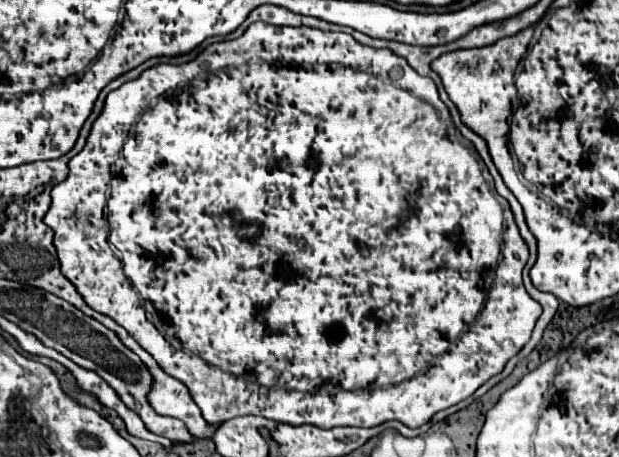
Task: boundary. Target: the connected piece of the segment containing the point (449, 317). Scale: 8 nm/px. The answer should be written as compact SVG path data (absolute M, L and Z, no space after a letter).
M251 23L239 39L213 43L203 53L199 53L193 61L183 63L183 65L159 63L159 65L143 71L139 75L139 79L123 83L119 89L111 91L105 99L105 107L101 111L101 115L97 117L97 121L87 137L83 151L69 161L69 171L71 171L69 177L63 183L53 187L53 191L51 191L53 201L51 201L47 215L43 217L43 223L49 225L55 233L53 245L59 255L61 273L75 285L77 293L85 299L85 303L91 309L109 315L113 321L117 321L121 327L125 327L125 331L147 353L151 353L153 359L167 373L171 373L173 377L183 381L187 385L193 401L199 405L207 423L223 423L223 421L229 421L229 419L241 417L241 415L261 415L261 417L281 421L281 423L291 423L291 425L309 423L309 425L315 425L321 429L331 429L331 427L339 427L339 425L375 427L375 425L381 425L389 419L403 421L407 427L415 429L415 427L425 425L437 411L457 405L459 401L471 397L485 381L489 381L493 375L501 373L505 363L513 355L517 355L523 349L523 345L531 339L535 323L543 311L541 305L535 299L531 299L523 287L522 270L529 258L529 249L520 235L508 201L494 189L492 176L473 148L467 139L459 137L459 129L455 129L455 125L451 125L451 115L449 115L445 103L439 99L433 79L417 75L407 65L407 61L403 57L391 53L389 49L375 49L375 47L361 45L347 33L327 33L327 31L309 29L309 27L275 27L269 23Z

